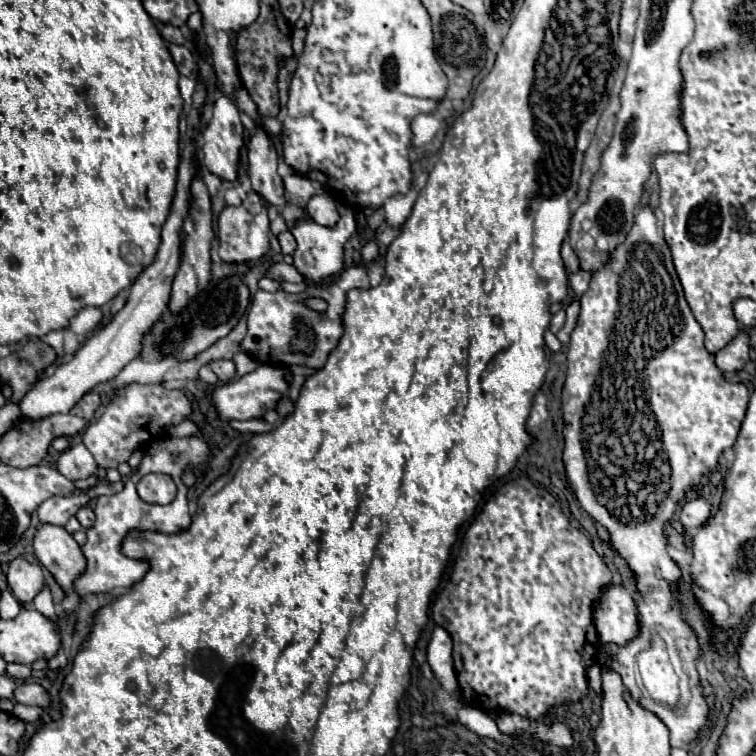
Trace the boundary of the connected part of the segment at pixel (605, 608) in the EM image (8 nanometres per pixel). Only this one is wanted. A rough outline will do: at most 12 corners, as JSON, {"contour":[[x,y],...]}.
{"contour":[[603,588],[593,610],[601,644],[639,636],[633,592]]}

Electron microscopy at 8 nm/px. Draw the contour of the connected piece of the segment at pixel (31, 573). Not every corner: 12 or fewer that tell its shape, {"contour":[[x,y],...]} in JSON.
{"contour":[[17,556],[7,582],[19,602],[29,604],[43,588],[43,568]]}

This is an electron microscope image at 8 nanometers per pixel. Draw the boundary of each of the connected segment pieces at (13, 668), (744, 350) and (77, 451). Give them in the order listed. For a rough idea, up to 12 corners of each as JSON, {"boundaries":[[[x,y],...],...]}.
{"boundaries":[[[9,664],[7,674],[13,678],[29,678],[31,666]],[[741,332],[715,354],[721,372],[737,372],[749,360],[749,336]],[[83,442],[57,458],[69,480],[95,474],[99,466]]]}

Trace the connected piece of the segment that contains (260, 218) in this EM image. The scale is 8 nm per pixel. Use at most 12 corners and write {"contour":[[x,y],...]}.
{"contour":[[255,190],[219,214],[219,256],[249,262],[269,250],[267,202]]}

